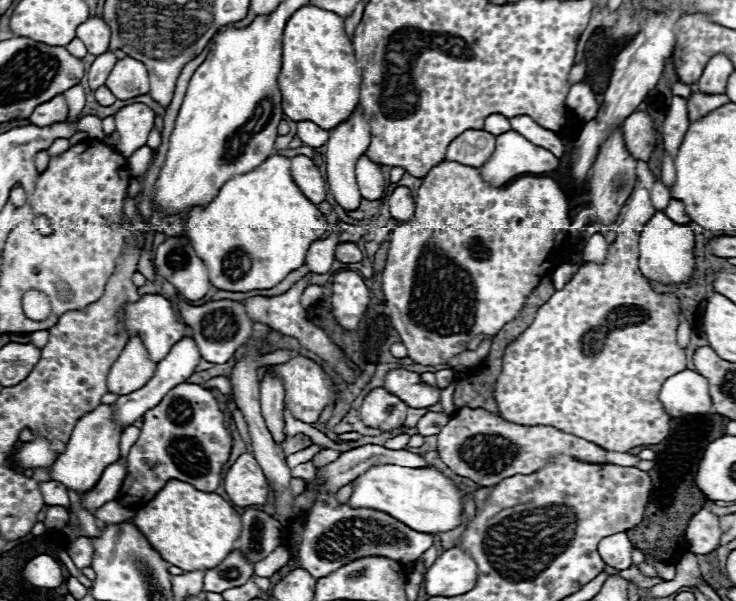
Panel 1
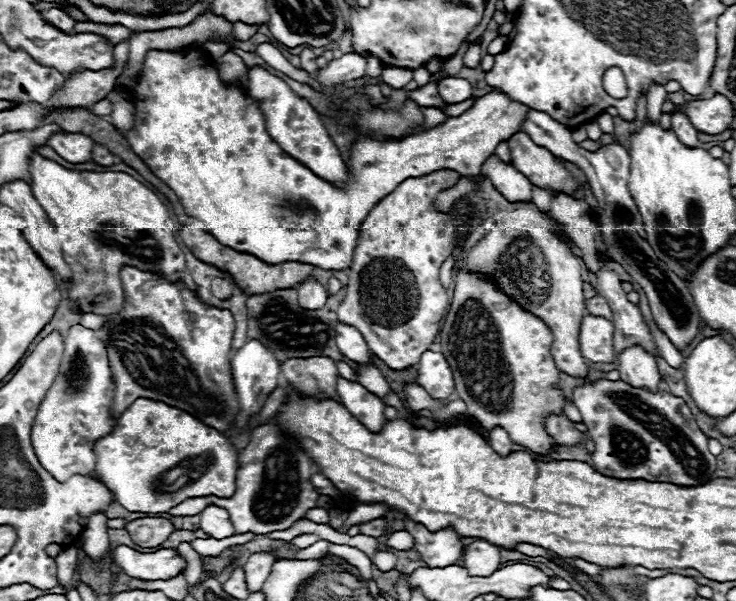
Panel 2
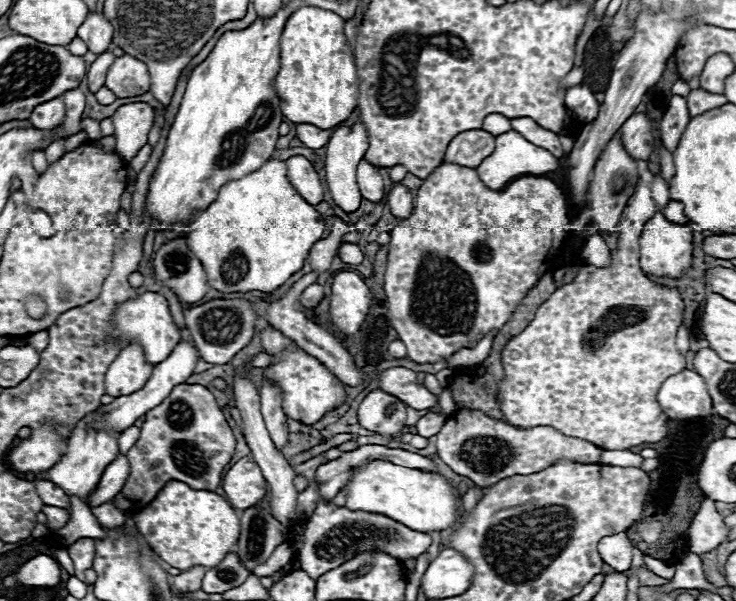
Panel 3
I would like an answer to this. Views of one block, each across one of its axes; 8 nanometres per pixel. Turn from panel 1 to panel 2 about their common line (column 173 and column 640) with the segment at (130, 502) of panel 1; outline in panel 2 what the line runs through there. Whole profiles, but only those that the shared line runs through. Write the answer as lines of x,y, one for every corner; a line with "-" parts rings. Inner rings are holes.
616,380
588,382
572,392
572,402
596,442
594,468
618,480
670,482
676,486
702,486
712,480
716,456
708,452
708,438
696,426
682,398
666,392
646,392

